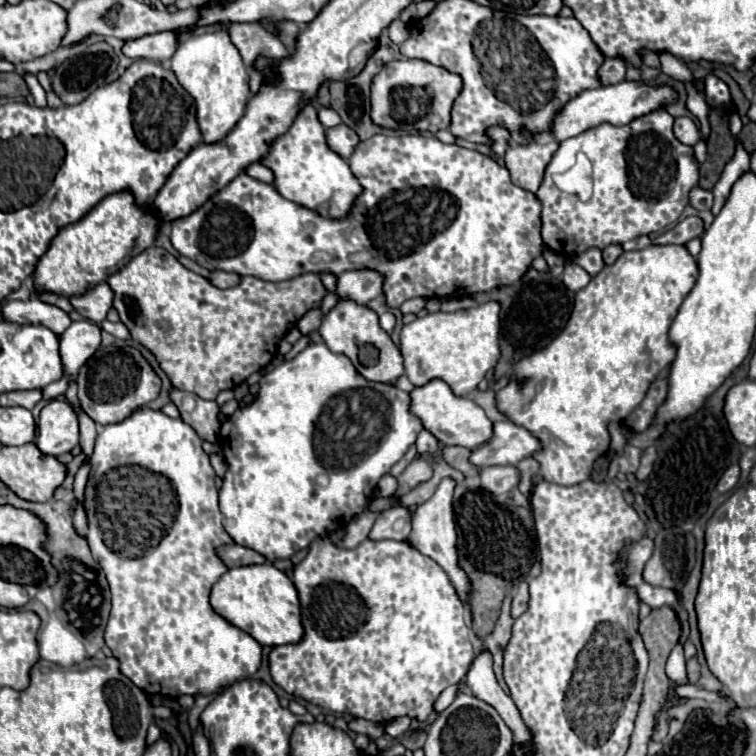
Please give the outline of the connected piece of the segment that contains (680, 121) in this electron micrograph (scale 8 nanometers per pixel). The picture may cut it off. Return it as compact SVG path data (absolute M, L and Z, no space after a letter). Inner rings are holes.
M676 118L674 134L682 144L688 144L688 146L694 146L700 140L700 132L690 118Z

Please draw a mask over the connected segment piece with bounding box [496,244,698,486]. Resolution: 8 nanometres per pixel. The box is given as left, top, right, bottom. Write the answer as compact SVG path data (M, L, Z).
M650 244L642 250L624 252L576 294L574 312L562 334L542 352L534 352L514 366L510 384L496 392L496 402L512 422L524 426L542 440L542 452L536 452L534 458L542 466L544 480L572 486L590 476L594 460L610 446L606 424L630 414L642 402L650 382L676 358L676 346L668 330L696 278L698 262L686 246Z

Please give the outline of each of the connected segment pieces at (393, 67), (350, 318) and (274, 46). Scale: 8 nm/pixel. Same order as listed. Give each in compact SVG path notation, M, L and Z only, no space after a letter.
M394 60L382 66L372 82L370 118L376 126L404 132L438 132L450 124L450 108L462 88L460 76L424 60Z
M340 300L336 304L336 308L324 316L318 332L324 338L324 344L332 352L348 356L352 360L354 368L370 382L382 382L382 384L394 386L398 382L398 378L404 374L404 360L402 360L398 346L380 328L376 312L372 312L368 306Z
M226 24L226 30L232 44L238 48L240 56L244 58L244 64L248 66L250 94L256 96L260 90L260 76L252 68L252 62L256 60L256 56L264 54L264 56L274 58L274 56L292 56L294 52L286 48L278 38L274 38L274 34L266 32L258 24Z

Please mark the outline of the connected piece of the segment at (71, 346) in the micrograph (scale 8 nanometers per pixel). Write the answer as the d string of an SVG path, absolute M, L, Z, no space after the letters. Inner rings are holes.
M78 320L72 322L66 332L60 334L60 358L62 358L62 378L48 384L42 394L44 400L56 398L68 390L72 382L78 380L78 370L96 354L102 344L102 330L100 326Z

